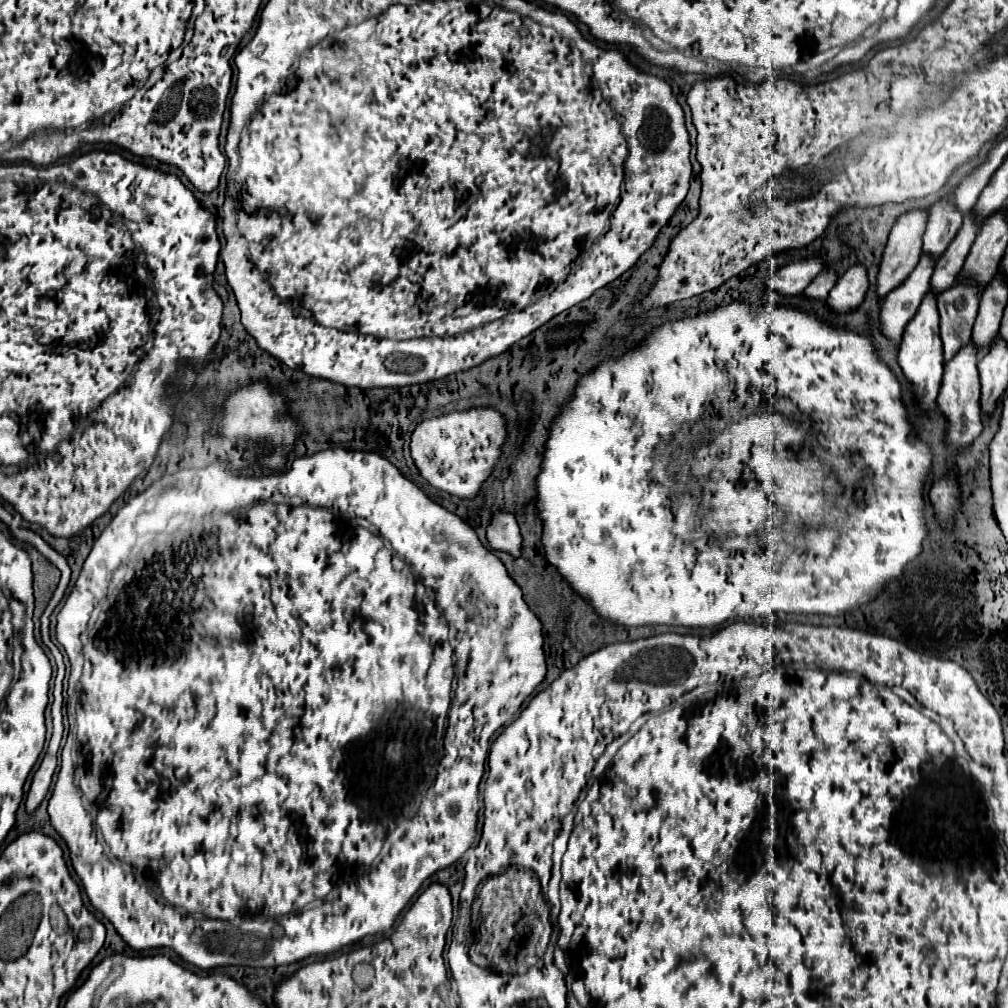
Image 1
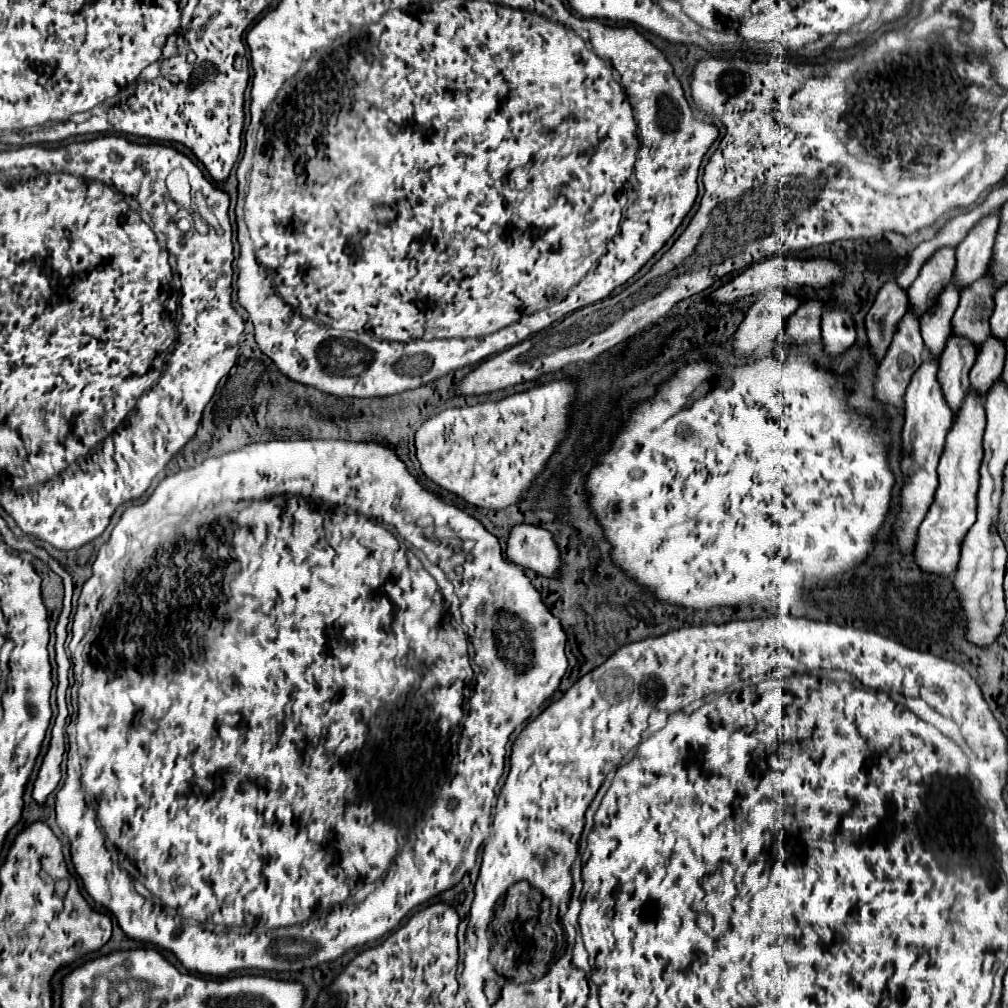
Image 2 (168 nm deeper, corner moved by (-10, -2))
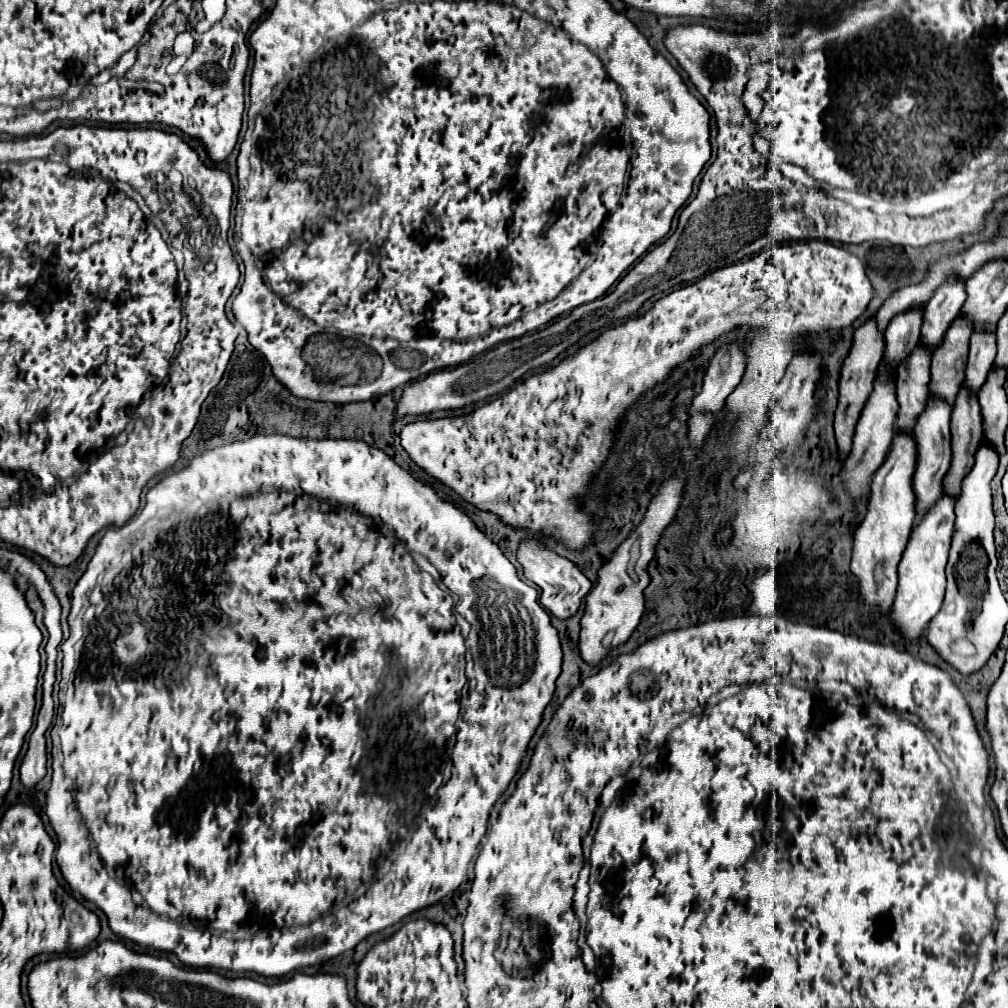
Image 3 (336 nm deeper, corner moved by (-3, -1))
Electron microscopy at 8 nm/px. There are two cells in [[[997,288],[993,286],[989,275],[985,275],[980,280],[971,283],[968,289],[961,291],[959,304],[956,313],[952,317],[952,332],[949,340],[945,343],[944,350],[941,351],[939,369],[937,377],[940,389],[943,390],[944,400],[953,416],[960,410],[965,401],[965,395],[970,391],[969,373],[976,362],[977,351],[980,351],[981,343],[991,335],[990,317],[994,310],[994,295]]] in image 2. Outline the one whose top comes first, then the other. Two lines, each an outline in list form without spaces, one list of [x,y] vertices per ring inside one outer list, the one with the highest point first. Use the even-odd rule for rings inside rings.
[[[986,274],[961,291],[956,313],[953,314],[953,335],[973,342],[976,351],[980,351],[981,343],[991,335],[989,320],[994,310],[996,292],[997,288]]]
[[[949,335],[949,340],[941,351],[937,377],[944,400],[953,416],[960,410],[965,395],[969,394],[969,373],[976,362],[976,356],[973,342],[967,338],[959,338],[959,335]]]

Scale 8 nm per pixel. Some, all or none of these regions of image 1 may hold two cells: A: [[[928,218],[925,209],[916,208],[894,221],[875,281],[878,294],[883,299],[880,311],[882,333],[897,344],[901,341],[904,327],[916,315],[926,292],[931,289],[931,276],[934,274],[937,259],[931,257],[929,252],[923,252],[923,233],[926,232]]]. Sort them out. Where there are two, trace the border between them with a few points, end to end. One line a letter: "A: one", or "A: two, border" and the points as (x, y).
A: two, border (923, 252), (911, 272), (883, 299)

